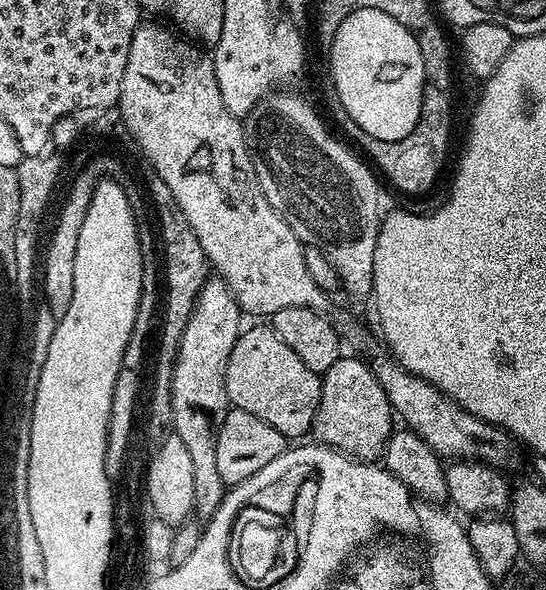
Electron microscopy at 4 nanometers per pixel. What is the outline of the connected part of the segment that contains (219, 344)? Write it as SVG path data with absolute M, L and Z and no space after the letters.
M210 276L200 289L199 298L195 308L192 309L191 316L187 320L187 326L180 337L179 348L176 350L176 360L172 368L171 378L171 425L175 435L180 438L186 448L189 449L190 460L193 461L194 471L194 518L202 526L208 524L213 518L214 512L221 506L226 498L226 487L224 481L218 473L218 462L215 459L217 452L216 440L217 432L230 408L228 397L226 396L226 364L229 363L230 352L233 351L234 344L242 333L242 311L236 302L236 298L229 292L228 286L223 278Z

